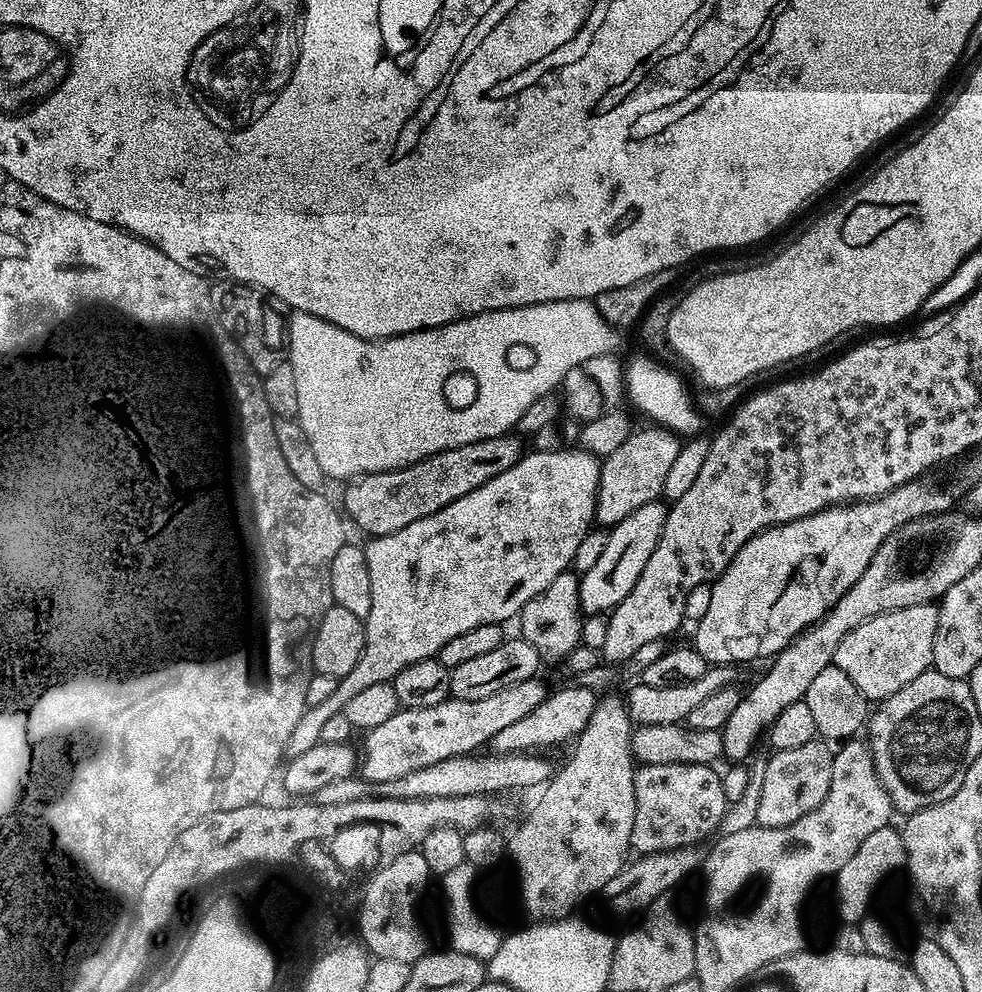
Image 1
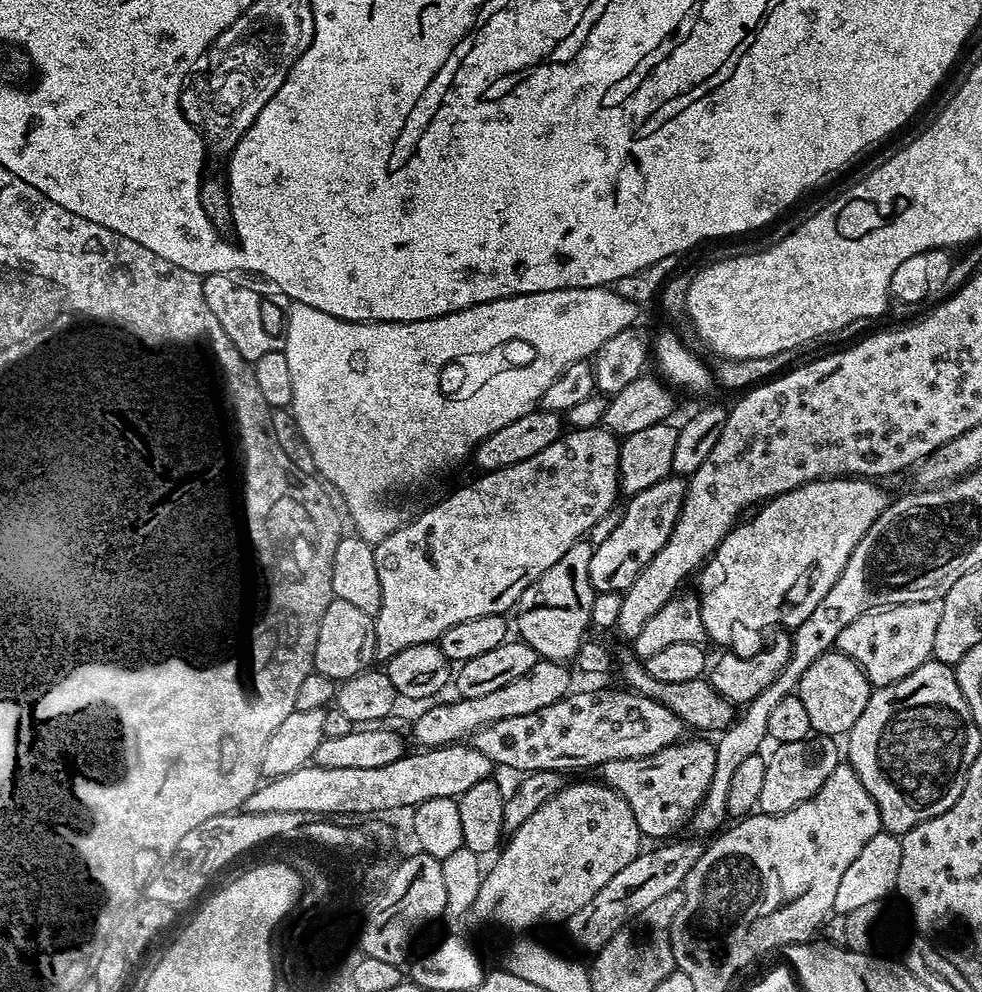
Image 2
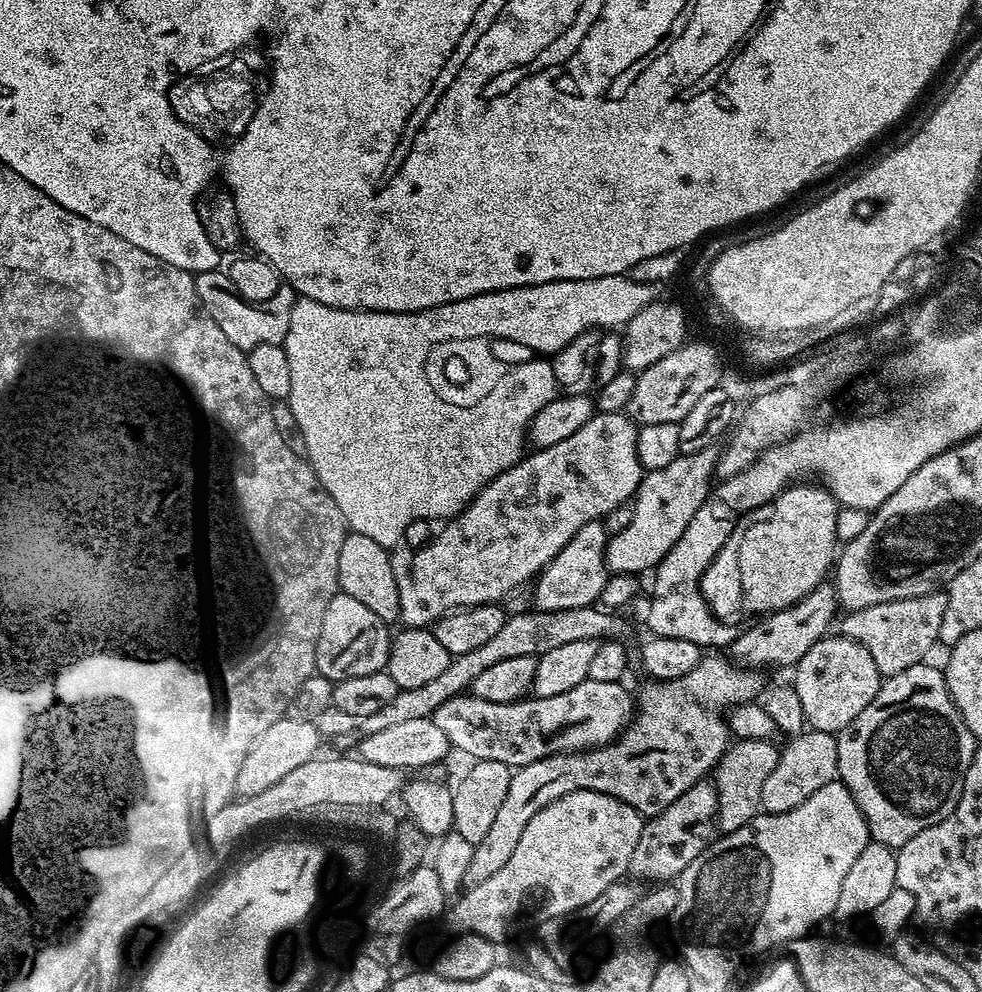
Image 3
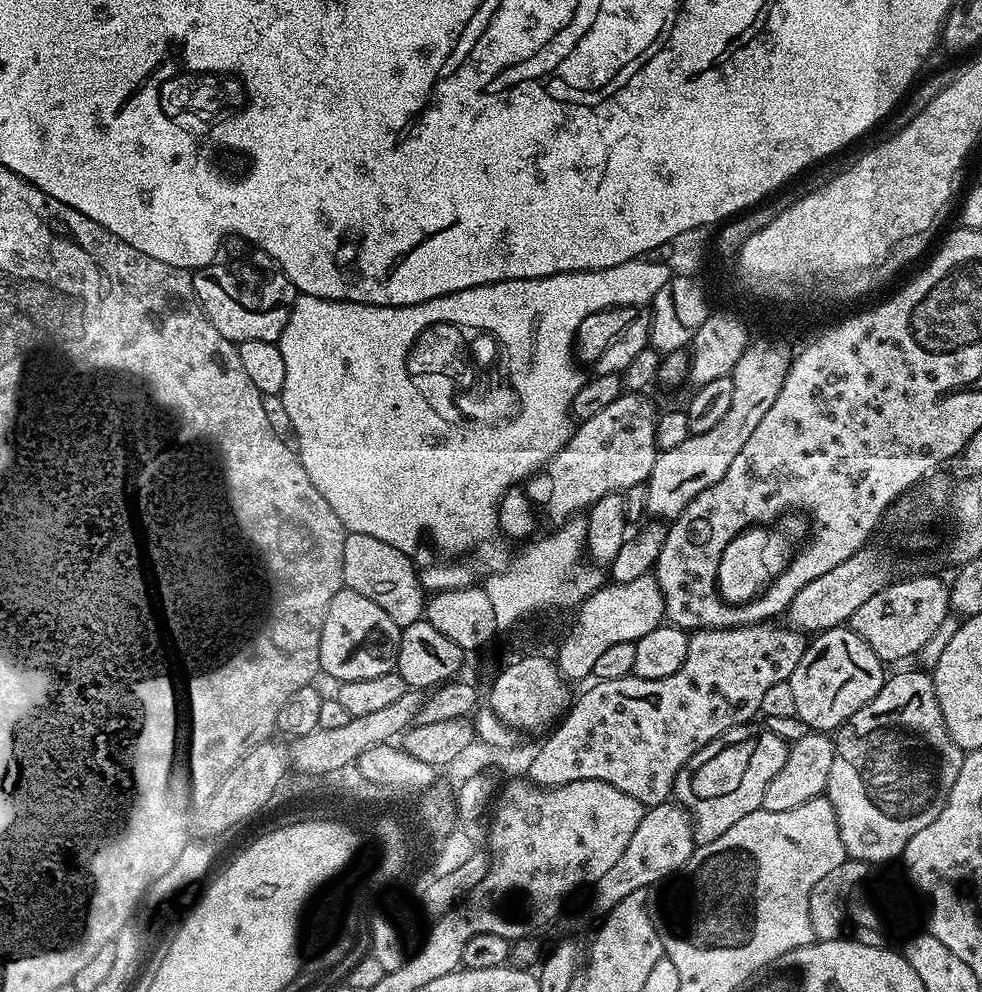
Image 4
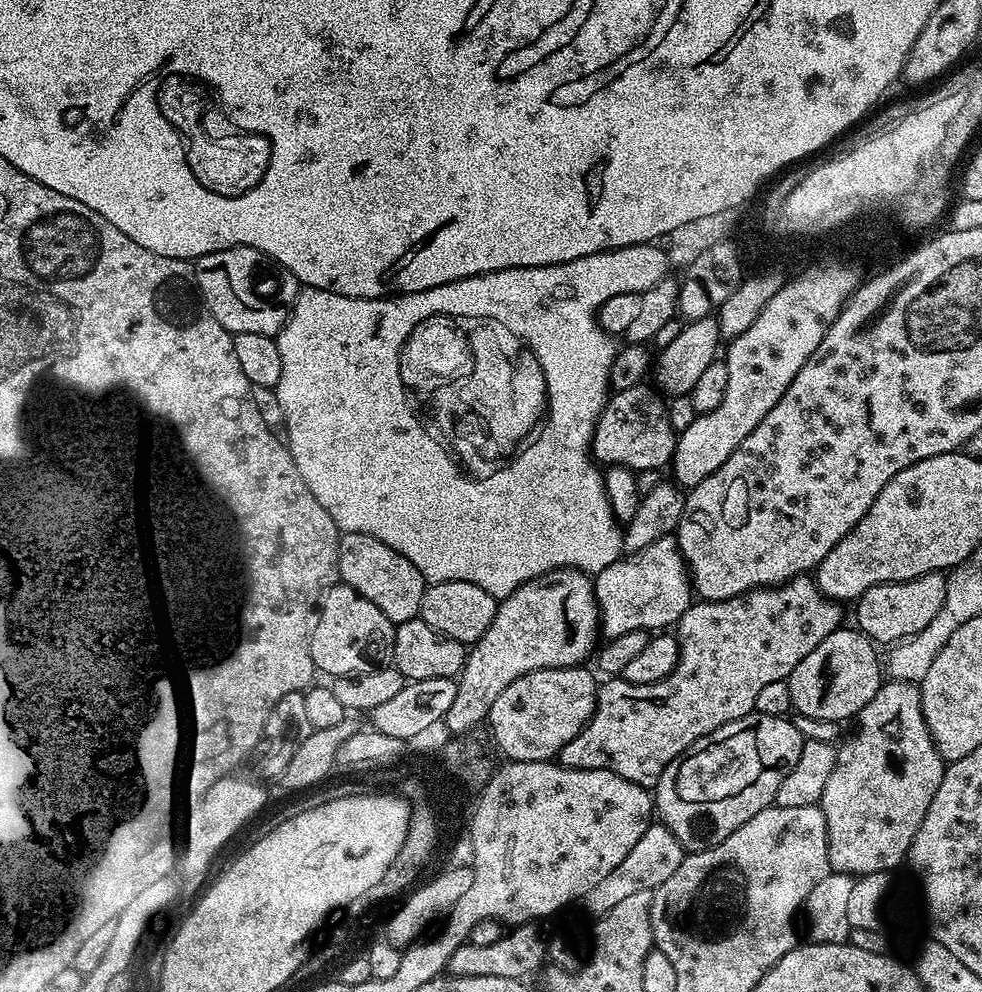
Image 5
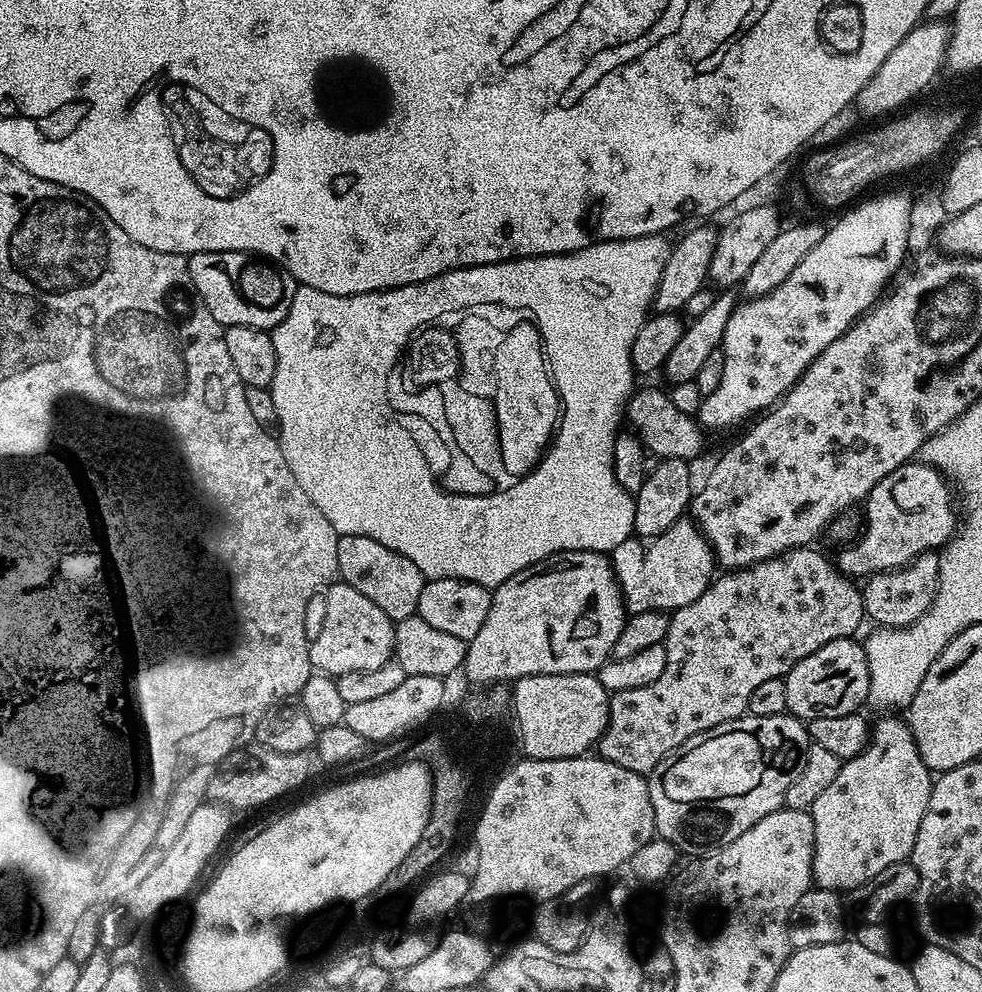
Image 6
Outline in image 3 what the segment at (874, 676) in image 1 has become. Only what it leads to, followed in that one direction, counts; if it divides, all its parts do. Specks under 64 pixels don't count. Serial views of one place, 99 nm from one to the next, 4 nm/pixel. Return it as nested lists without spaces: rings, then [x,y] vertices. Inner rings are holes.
[[[941,590],[938,592],[931,592],[930,594],[926,594],[925,596],[919,596],[918,598],[902,598],[901,600],[895,600],[894,602],[878,602],[878,606],[866,606],[862,610],[854,610],[853,612],[848,612],[845,615],[845,620],[841,619],[838,624],[838,632],[839,635],[848,636],[854,642],[858,642],[862,645],[862,647],[866,650],[866,654],[870,654],[870,658],[874,658],[874,666],[878,666],[878,670],[880,671],[881,677],[887,678],[893,676],[894,674],[898,674],[898,670],[906,670],[910,666],[914,666],[915,664],[921,663],[925,659],[924,656],[928,651],[931,650],[932,647],[937,647],[938,641],[940,639],[940,627],[942,626],[942,614],[946,614],[946,602],[948,601],[948,593],[947,591]]]

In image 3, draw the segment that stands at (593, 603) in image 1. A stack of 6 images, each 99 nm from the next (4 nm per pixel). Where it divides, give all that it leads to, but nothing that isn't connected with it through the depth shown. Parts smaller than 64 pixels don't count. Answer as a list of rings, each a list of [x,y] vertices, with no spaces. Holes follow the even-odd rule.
[[[715,447],[703,448],[694,454],[681,454],[670,462],[670,466],[662,466],[662,470],[649,472],[641,479],[634,497],[634,518],[630,526],[608,541],[605,562],[609,573],[644,574],[647,568],[648,571],[655,569],[662,558],[666,558],[713,487],[717,455]]]

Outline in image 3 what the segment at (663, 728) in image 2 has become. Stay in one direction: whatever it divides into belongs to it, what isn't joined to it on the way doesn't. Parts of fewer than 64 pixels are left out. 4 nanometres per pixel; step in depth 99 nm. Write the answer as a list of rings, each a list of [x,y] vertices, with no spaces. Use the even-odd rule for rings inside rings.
[[[583,680],[574,690],[566,690],[566,694],[554,694],[554,698],[532,696],[512,700],[509,704],[486,702],[486,698],[478,698],[471,694],[461,694],[443,702],[431,715],[438,730],[446,734],[449,745],[466,755],[473,761],[487,760],[505,763],[511,770],[530,766],[530,762],[538,762],[538,758],[546,758],[563,752],[584,752],[587,748],[600,748],[603,744],[615,740],[628,727],[634,715],[634,696],[624,689],[623,683],[594,682]]]

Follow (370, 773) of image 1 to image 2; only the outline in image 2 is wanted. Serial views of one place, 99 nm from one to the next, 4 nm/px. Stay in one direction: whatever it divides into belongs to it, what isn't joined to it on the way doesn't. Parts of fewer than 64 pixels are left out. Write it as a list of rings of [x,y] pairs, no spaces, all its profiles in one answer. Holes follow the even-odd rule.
[[[537,659],[536,664],[522,678],[514,678],[507,686],[493,690],[483,698],[469,700],[453,699],[453,704],[436,704],[428,708],[416,720],[412,732],[421,749],[440,748],[455,744],[471,737],[473,732],[484,728],[490,722],[502,722],[502,718],[518,718],[518,714],[541,712],[546,706],[554,706],[573,687],[572,676],[568,673],[568,664],[559,660]]]

